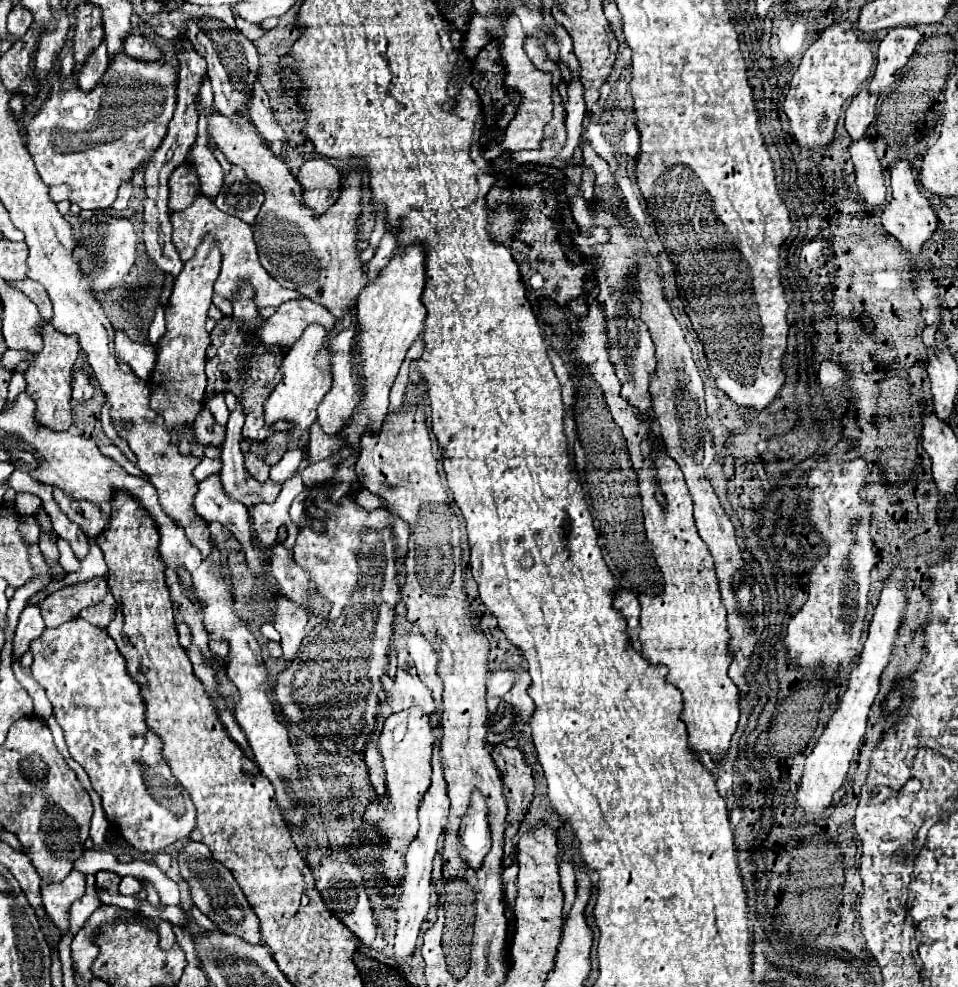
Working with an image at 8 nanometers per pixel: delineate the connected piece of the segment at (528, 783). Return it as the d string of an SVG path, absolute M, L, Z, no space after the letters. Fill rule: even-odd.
M498 744L498 750L492 752L492 758L496 762L502 774L502 782L508 800L508 830L504 834L504 866L510 866L514 860L516 846L512 838L516 836L520 824L524 822L524 816L532 804L534 798L534 778L532 768L526 764L522 754L518 750L508 748L506 744Z

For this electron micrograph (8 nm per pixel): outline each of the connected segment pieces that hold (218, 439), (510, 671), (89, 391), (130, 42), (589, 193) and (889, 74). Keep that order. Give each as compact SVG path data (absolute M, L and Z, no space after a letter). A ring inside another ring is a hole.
M202 406L200 414L196 416L194 424L192 424L192 430L194 430L194 436L196 436L196 442L200 446L222 446L224 444L224 438L226 438L226 428L220 426L212 412L208 410L208 406Z
M512 666L512 668L506 668L506 670L492 672L490 678L488 678L488 698L502 696L504 692L508 692L514 684L514 672L516 670L520 670L520 668Z
M76 372L74 374L74 380L72 380L72 398L80 404L84 404L86 400L90 400L94 394L94 388L90 384L90 380L82 374L82 372Z
M136 32L126 34L124 52L132 58L142 58L146 62L154 62L162 58L162 50L154 42L150 42L144 34L136 34Z
M584 170L584 176L582 176L582 182L580 182L580 188L582 188L582 196L584 200L592 206L592 196L594 196L594 172L592 170Z
M914 26L892 28L878 46L878 64L876 72L868 84L872 94L880 94L886 86L896 80L896 74L904 68L912 56L916 44L920 42L920 32Z

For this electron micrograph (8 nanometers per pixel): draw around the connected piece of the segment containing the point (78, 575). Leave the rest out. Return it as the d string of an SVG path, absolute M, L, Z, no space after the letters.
M92 544L86 560L80 562L80 570L72 572L70 576L66 576L66 578L59 582L51 581L45 588L40 590L40 592L51 594L52 592L78 582L88 582L88 580L92 580L92 578L96 578L96 576L106 576L106 572L108 572L108 566L106 566L106 562L104 562L104 554L102 554L102 550L100 550L98 544Z

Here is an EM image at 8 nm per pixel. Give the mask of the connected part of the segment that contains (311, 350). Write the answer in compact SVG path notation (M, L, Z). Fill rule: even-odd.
M310 324L304 330L302 338L288 350L288 354L280 366L282 380L270 392L270 396L264 404L264 412L266 412L266 424L276 424L278 420L290 420L290 422L294 422L294 430L286 432L286 434L276 432L276 436L272 436L272 440L264 442L266 450L294 444L296 440L300 440L302 432L316 420L316 408L332 388L332 374L320 370L314 360L316 354L324 348L324 338L326 338L326 330L320 324Z

